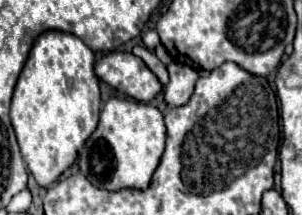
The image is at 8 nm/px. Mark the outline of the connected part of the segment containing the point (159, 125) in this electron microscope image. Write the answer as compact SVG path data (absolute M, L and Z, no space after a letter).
M109 97L101 109L101 119L95 133L87 139L79 153L81 173L101 189L135 187L145 189L165 149L165 123L159 109L125 97Z

